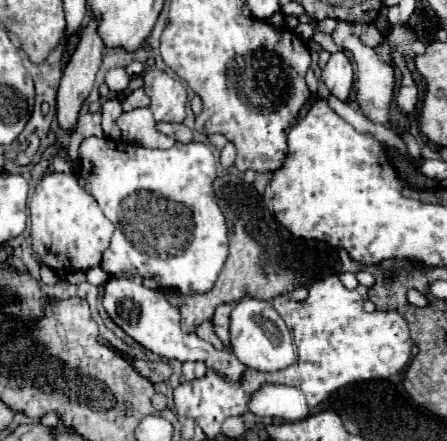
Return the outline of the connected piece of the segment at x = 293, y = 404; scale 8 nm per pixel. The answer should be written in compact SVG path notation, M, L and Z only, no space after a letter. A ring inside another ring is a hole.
M264 384L248 398L248 410L256 416L302 420L308 416L304 392L286 384Z

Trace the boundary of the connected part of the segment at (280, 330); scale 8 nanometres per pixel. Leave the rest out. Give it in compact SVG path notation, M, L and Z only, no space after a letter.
M244 296L240 302L234 304L232 322L230 322L230 338L232 338L232 350L234 350L236 358L242 364L246 364L248 368L258 370L258 372L284 370L298 360L292 336L284 324L284 320L266 300L256 300L256 298Z

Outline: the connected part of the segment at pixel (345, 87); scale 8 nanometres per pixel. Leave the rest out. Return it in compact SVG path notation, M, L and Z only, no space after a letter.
M344 52L332 54L328 64L322 70L322 82L326 84L330 94L344 102L350 94L352 80L354 80L354 68L352 68L350 60L346 58L346 54Z

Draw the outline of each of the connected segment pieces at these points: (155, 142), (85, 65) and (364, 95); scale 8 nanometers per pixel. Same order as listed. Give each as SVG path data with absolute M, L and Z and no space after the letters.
M150 108L122 112L118 118L118 126L122 130L122 140L130 144L140 144L148 148L170 148L176 142L156 130L156 120L152 118Z
M90 20L88 26L82 30L80 44L76 46L70 62L66 64L66 70L64 70L62 80L60 80L60 88L58 88L58 96L56 96L56 120L58 120L60 128L64 128L68 134L72 134L78 126L78 112L80 112L84 100L88 98L88 94L94 86L94 76L102 64L104 42L96 34L96 26L98 26L98 20Z
M338 22L336 30L332 32L332 40L336 46L340 46L342 50L348 50L352 54L352 60L356 66L356 76L358 76L358 98L356 98L358 106L370 120L388 126L388 108L390 108L390 100L394 94L394 66L382 62L374 48L368 48L366 44L362 44L360 38L352 34L352 24L348 24L348 22Z

